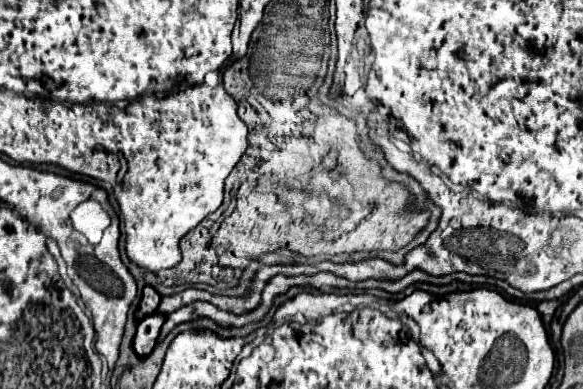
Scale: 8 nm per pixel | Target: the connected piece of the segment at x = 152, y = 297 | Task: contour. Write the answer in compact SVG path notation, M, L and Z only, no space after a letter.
M145 286L141 302L139 302L139 308L135 312L135 318L141 320L141 318L145 318L149 314L155 314L155 310L159 306L159 300L161 300L161 296L155 292L155 288L153 286Z

